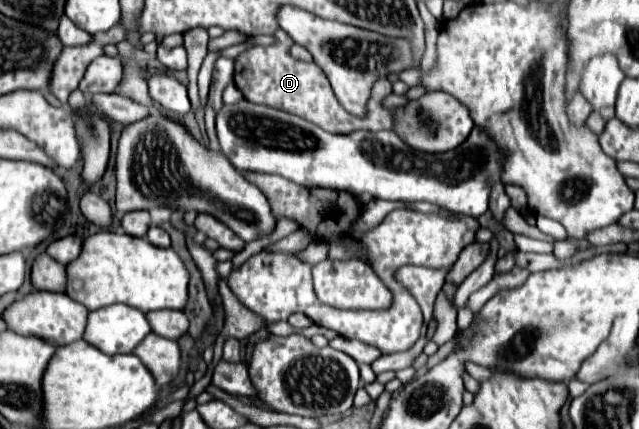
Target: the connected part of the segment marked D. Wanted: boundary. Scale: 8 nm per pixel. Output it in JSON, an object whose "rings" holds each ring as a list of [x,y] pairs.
{"rings":[[[277,29],[273,33],[273,39],[275,39],[273,45],[251,47],[235,59],[235,85],[239,87],[245,99],[249,99],[251,103],[271,105],[275,109],[283,109],[293,115],[299,115],[329,133],[353,133],[359,129],[367,129],[367,131],[391,129],[389,111],[381,107],[383,97],[387,97],[393,91],[392,84],[387,78],[379,78],[373,83],[365,117],[351,115],[337,101],[321,67],[317,67],[315,63],[303,63],[289,53],[293,39],[283,29]]]}

